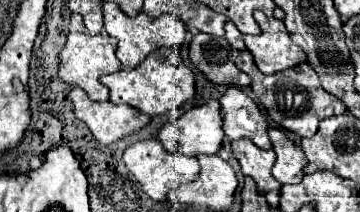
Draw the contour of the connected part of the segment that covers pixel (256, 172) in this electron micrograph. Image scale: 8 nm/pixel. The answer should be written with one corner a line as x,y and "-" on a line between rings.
241,138
231,142
231,152
241,164
241,172
245,176
251,176
257,182
257,188
261,194
281,188
279,182
271,176
271,166
275,162
273,150
261,150
251,140

